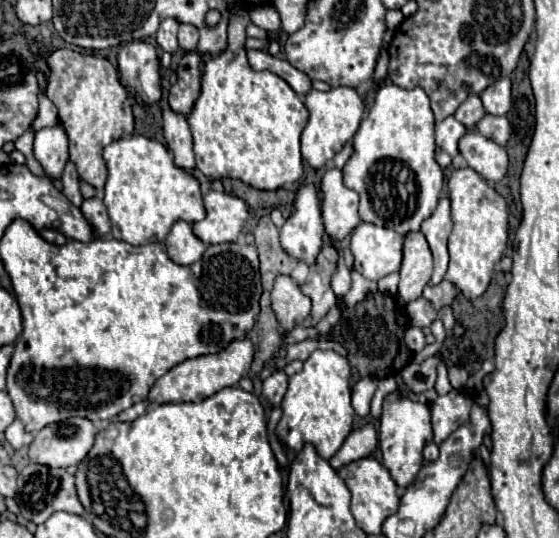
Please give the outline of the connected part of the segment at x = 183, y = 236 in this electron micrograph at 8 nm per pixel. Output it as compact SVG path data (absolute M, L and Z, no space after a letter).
M175 222L165 240L165 246L167 246L169 258L183 266L197 262L207 248L207 244L193 234L189 222Z

